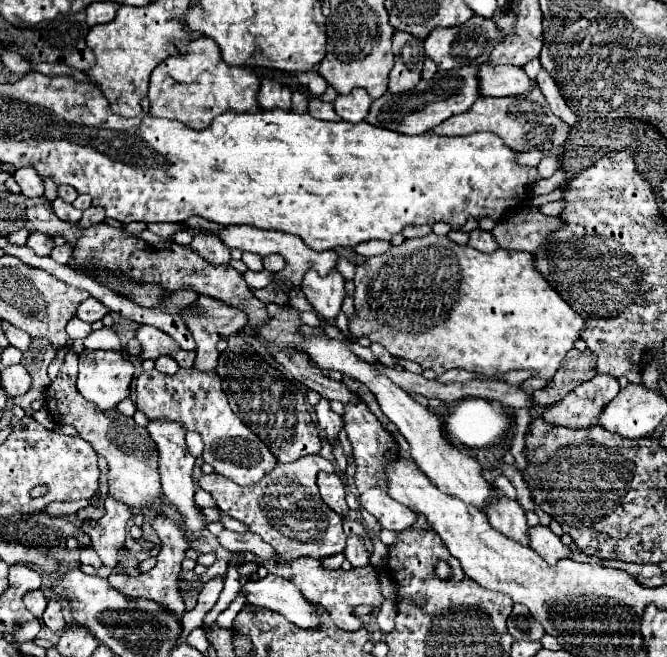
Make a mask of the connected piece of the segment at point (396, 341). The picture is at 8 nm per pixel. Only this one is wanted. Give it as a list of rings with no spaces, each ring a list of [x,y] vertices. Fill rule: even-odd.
[[[434,232],[424,238],[404,240],[400,246],[392,246],[388,252],[358,264],[354,284],[356,316],[348,318],[348,330],[356,338],[368,336],[370,342],[382,344],[392,356],[418,362],[424,370],[430,368],[438,376],[452,368],[464,368],[488,376],[510,370],[536,370],[538,376],[552,378],[584,328],[582,316],[540,276],[528,252],[498,248],[492,254],[484,254]]]

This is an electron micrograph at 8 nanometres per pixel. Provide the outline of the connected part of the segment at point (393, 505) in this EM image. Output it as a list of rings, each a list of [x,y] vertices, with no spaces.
[[[366,490],[360,496],[360,504],[370,512],[384,530],[402,532],[416,522],[416,512],[408,510],[404,504],[394,502],[384,490]]]

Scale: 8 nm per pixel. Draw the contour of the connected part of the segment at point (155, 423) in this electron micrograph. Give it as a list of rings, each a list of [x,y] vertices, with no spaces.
[[[150,420],[146,426],[148,434],[152,436],[152,440],[156,442],[156,450],[158,450],[158,470],[160,470],[160,478],[162,478],[162,492],[166,496],[166,500],[170,504],[176,506],[176,510],[180,510],[186,516],[186,530],[194,536],[198,536],[204,526],[206,520],[200,512],[200,508],[194,504],[194,480],[192,480],[192,466],[194,466],[194,456],[188,452],[188,446],[184,442],[186,430],[184,426],[180,426],[180,422],[168,422],[168,420]]]

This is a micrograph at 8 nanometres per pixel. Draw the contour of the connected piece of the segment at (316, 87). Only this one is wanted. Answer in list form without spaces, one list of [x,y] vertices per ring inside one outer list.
[[[310,70],[310,72],[300,72],[300,74],[296,74],[298,76],[298,80],[300,80],[300,84],[302,86],[306,86],[308,90],[310,90],[310,94],[314,94],[314,96],[322,96],[324,94],[324,90],[326,90],[326,82],[324,82],[324,78],[316,72],[316,70]]]

